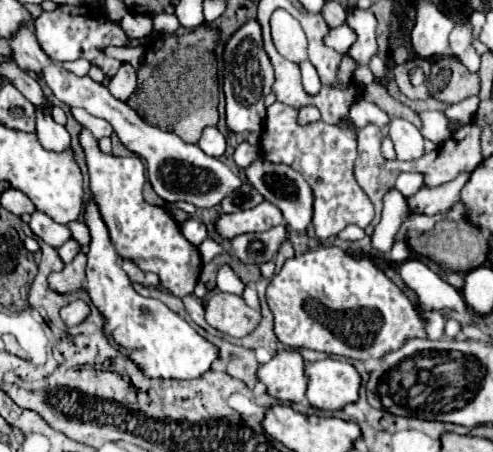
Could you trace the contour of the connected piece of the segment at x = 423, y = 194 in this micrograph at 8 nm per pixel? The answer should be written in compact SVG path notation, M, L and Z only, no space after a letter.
M462 172L456 180L438 186L438 188L422 188L408 200L410 212L416 214L426 214L426 216L436 216L436 214L446 214L458 200L460 200L460 190L468 182L470 174Z

